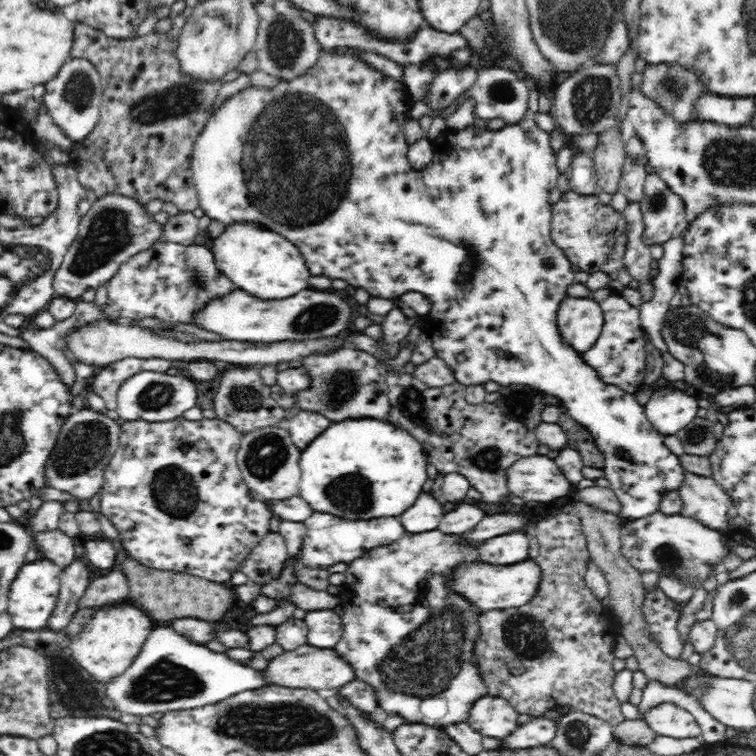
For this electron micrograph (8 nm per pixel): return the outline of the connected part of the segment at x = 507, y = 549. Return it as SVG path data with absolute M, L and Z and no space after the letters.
M519 532L496 536L481 543L482 563L510 566L529 560L528 537Z

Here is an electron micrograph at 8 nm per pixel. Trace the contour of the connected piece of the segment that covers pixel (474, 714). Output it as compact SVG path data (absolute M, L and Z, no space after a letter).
M489 695L472 708L468 723L483 735L502 739L516 728L518 715L504 698Z

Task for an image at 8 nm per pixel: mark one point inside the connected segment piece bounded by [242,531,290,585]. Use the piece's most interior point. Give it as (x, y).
(267, 559)

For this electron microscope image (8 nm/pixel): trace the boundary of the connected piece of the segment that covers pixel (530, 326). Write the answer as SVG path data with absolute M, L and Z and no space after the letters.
M322 50L320 57L317 64L310 68L306 75L291 81L280 81L276 86L264 87L249 84L240 92L226 97L226 100L223 100L209 114L202 130L198 133L196 142L194 142L190 162L200 208L211 219L220 220L224 224L238 222L238 220L258 220L258 222L266 224L268 228L274 228L274 232L276 230L282 232L286 238L290 238L290 242L294 242L298 248L302 248L302 254L306 256L306 264L312 270L312 274L330 274L334 279L346 278L348 284L354 288L361 287L371 295L387 299L399 298L406 292L421 292L430 297L433 306L432 310L424 315L426 320L424 320L423 333L426 333L434 341L436 356L450 365L458 382L466 387L483 385L489 380L502 386L522 384L532 386L532 388L544 392L546 396L554 396L554 398L562 400L561 408L564 412L584 429L588 429L590 435L595 439L597 448L602 452L605 458L603 466L606 473L605 478L610 482L610 488L616 491L616 495L620 497L620 501L624 505L624 510L620 512L624 524L628 521L652 516L655 512L660 511L666 493L679 491L684 487L690 473L682 465L680 457L673 454L669 446L665 444L665 437L659 434L646 420L644 408L638 404L634 394L626 392L620 387L616 388L613 384L603 383L598 375L594 374L591 368L582 362L579 355L576 356L578 353L575 350L570 350L571 346L564 342L557 329L558 303L562 297L566 296L567 286L573 283L574 272L570 268L571 262L568 262L564 253L551 239L551 205L548 202L548 195L551 189L556 186L556 179L561 173L556 167L557 153L550 146L550 133L542 130L530 118L522 118L502 130L476 128L474 125L460 131L446 128L433 141L439 161L431 162L424 169L414 169L409 163L410 144L408 144L405 131L406 123L412 119L410 116L411 107L407 95L402 90L402 85L398 81L368 68L366 64L352 58L349 54L337 56L337 54L329 54L329 51Z

